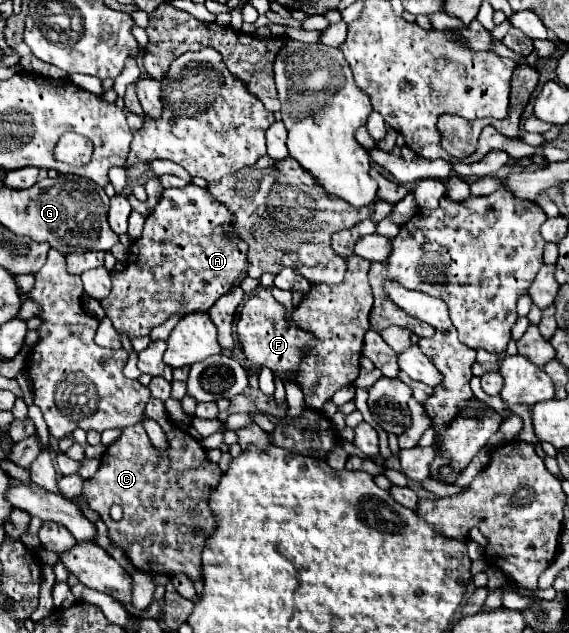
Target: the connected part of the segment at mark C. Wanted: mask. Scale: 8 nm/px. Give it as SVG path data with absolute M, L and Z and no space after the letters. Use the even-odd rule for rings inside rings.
M149 400L145 406L145 412L147 412L145 414L147 418L153 418L153 420L157 418L157 424L163 428L163 432L167 436L169 450L165 454L157 452L153 448L143 424L125 428L121 438L117 442L113 442L111 446L107 446L107 450L103 452L101 466L93 478L85 480L81 496L85 498L87 506L91 510L95 510L101 516L101 520L105 522L109 540L115 546L119 546L121 550L125 550L127 558L139 572L167 574L167 576L175 576L175 574L183 572L193 582L197 582L197 580L201 580L201 548L205 546L205 540L215 532L215 518L209 508L209 494L213 492L213 488L217 488L221 470L217 464L209 464L205 450L201 448L201 444L195 438L191 438L185 430L181 430L179 426L169 422L161 400ZM113 504L123 508L123 518L117 522L109 516L109 508Z

